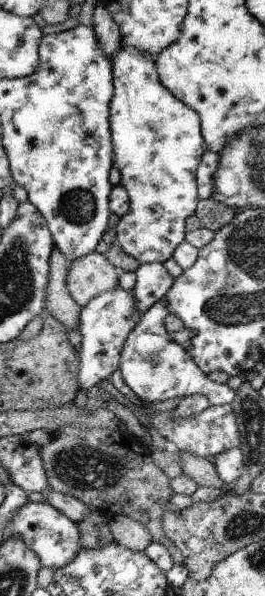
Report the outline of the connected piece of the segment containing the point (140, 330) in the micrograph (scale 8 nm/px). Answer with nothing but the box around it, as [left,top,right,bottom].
[119,299,237,406]

